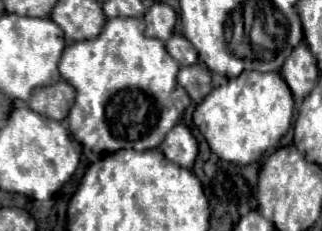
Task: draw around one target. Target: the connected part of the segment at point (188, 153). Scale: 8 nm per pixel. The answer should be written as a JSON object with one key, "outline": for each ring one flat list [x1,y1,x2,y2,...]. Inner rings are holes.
{"outline":[[177,124,171,128,171,132,161,142,159,150,175,164,183,168,193,168,195,156,197,156,197,140,193,138,191,130,183,124]]}

